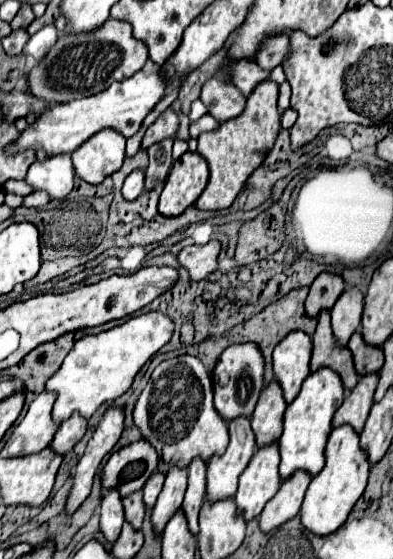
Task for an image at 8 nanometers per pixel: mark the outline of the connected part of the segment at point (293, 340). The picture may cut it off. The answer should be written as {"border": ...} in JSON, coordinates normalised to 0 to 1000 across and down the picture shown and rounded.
{"border":[[[776,592],[735,596],[695,628],[700,678],[715,685],[730,721],[746,717],[766,696],[766,685],[786,671],[791,646],[791,603]]]}

